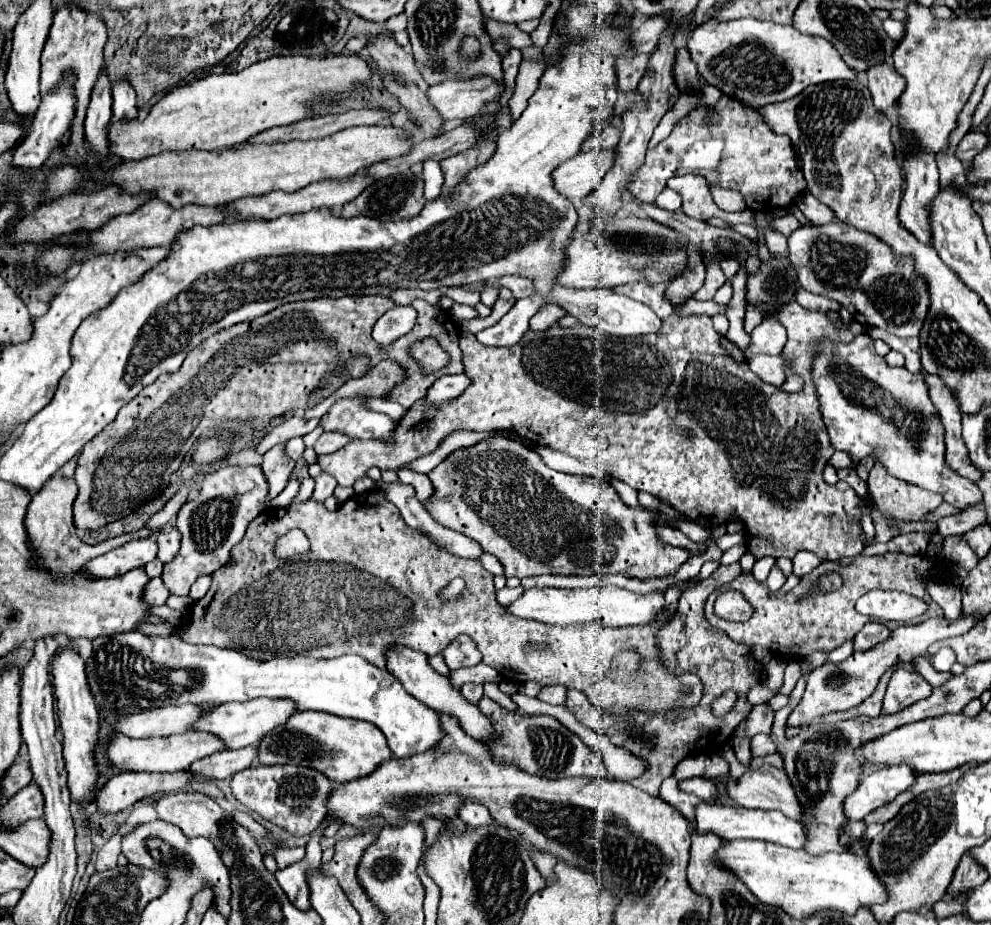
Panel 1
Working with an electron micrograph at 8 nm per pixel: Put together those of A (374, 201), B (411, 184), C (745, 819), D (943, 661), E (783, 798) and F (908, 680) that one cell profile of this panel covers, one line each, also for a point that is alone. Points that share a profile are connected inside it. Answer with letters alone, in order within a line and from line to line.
A B
C
D
E
F

